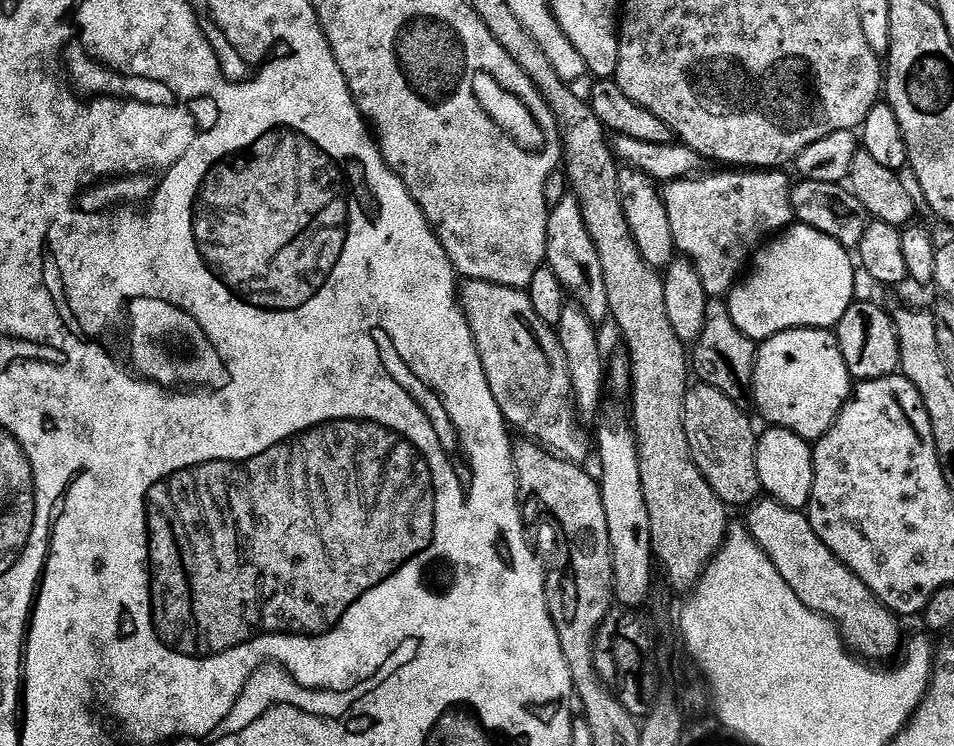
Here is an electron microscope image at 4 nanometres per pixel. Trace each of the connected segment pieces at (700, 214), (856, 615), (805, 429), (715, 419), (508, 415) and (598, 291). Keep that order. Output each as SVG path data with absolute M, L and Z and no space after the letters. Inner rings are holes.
M720 170L724 172L708 172L703 174L693 174L685 176L683 180L669 180L663 185L662 195L664 205L666 206L666 218L670 218L670 234L675 251L681 257L687 258L694 266L694 270L698 270L698 278L704 287L704 293L709 298L723 297L733 284L736 283L738 277L745 271L746 265L751 261L753 252L769 239L773 234L785 229L789 224L793 223L792 207L790 206L790 179L784 173L784 170Z
M760 498L746 513L748 533L756 539L766 558L774 562L774 570L782 574L786 586L790 586L790 590L794 590L794 594L798 594L798 598L810 606L810 610L822 614L835 624L849 653L868 662L888 662L901 651L901 621L896 613L890 611L865 586L862 578L853 574L828 549L818 534L814 534L807 515L801 509L787 508L771 498Z
M787 328L759 341L754 362L751 403L769 425L785 428L814 442L834 422L854 381L842 362L835 331L827 328Z
M694 382L683 398L683 430L695 465L727 507L751 505L762 492L758 478L756 438L746 411L709 384Z
M465 279L459 285L458 299L470 326L486 382L490 386L490 394L494 394L494 402L498 402L498 410L502 410L505 421L515 431L517 428L521 437L535 440L555 456L563 460L584 462L588 452L590 456L590 436L584 433L583 426L576 421L578 413L572 398L570 374L566 370L566 354L562 354L562 342L558 342L555 327L538 318L538 310L530 306L527 291L522 288Z
M566 194L562 198L562 202L553 204L547 209L546 215L548 217L546 222L546 250L544 251L546 266L550 270L554 270L554 274L561 286L564 287L565 293L571 299L572 296L576 299L573 301L583 310L586 318L590 318L593 324L597 326L603 325L603 320L607 321L610 316L606 302L606 282L602 282L602 266L598 262L598 250L594 250L594 242L586 230L586 222L582 218L580 203L576 201L574 195Z

